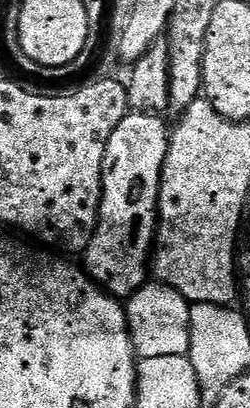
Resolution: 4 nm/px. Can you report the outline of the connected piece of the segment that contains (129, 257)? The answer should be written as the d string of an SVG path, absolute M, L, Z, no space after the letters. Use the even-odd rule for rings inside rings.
M129 111L114 126L110 142L106 142L106 158L102 162L102 198L100 221L96 233L82 253L83 267L106 292L117 298L129 298L150 276L150 257L158 227L160 206L160 172L164 169L170 124L154 112Z

